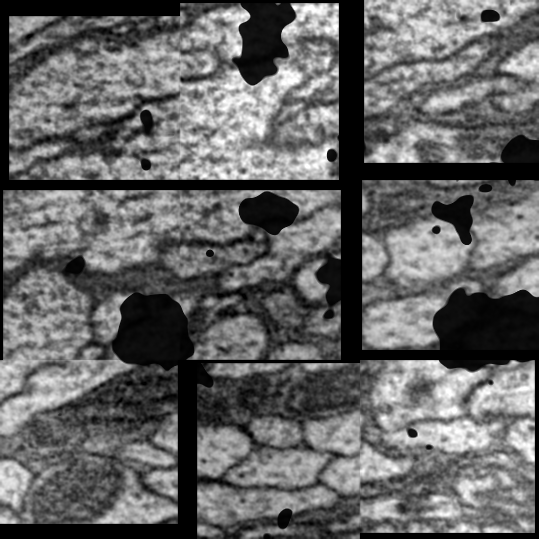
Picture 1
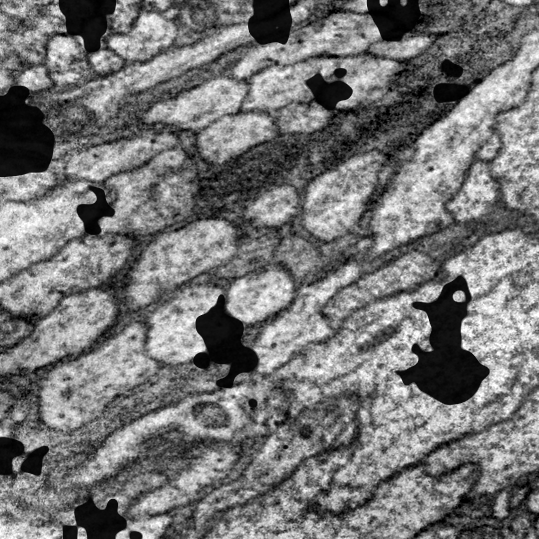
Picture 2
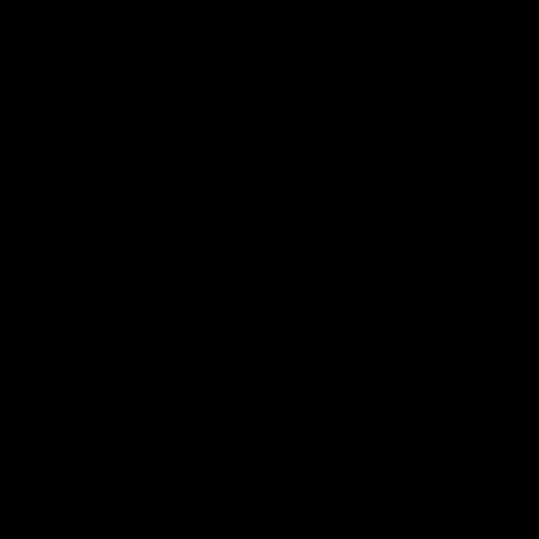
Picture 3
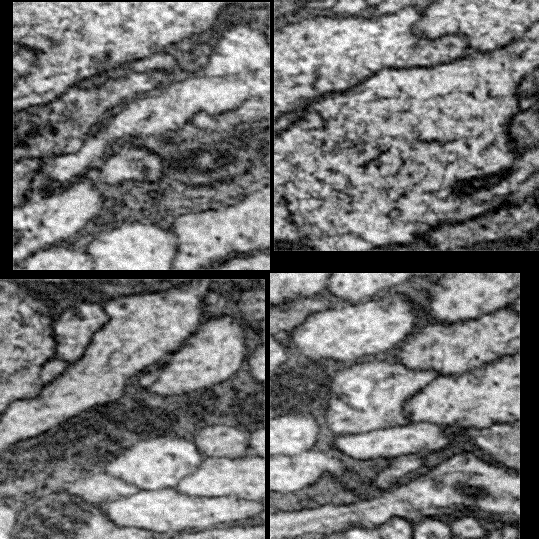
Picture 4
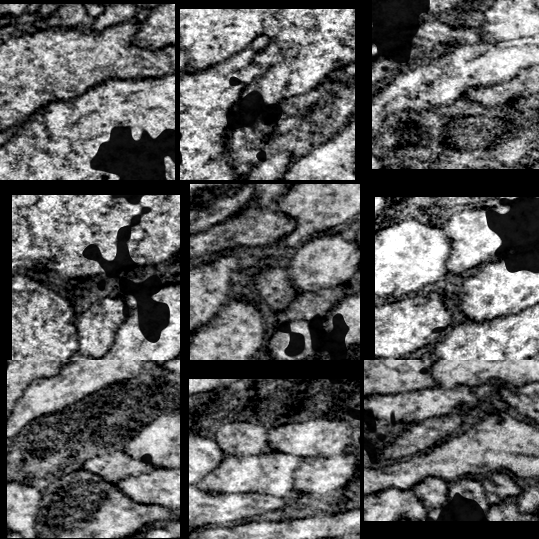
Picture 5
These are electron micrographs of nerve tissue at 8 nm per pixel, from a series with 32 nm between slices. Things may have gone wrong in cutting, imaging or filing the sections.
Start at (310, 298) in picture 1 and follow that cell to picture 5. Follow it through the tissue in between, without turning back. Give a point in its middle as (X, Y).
(325, 262)

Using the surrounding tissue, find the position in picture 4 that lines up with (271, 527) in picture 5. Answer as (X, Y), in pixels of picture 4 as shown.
(246, 531)

